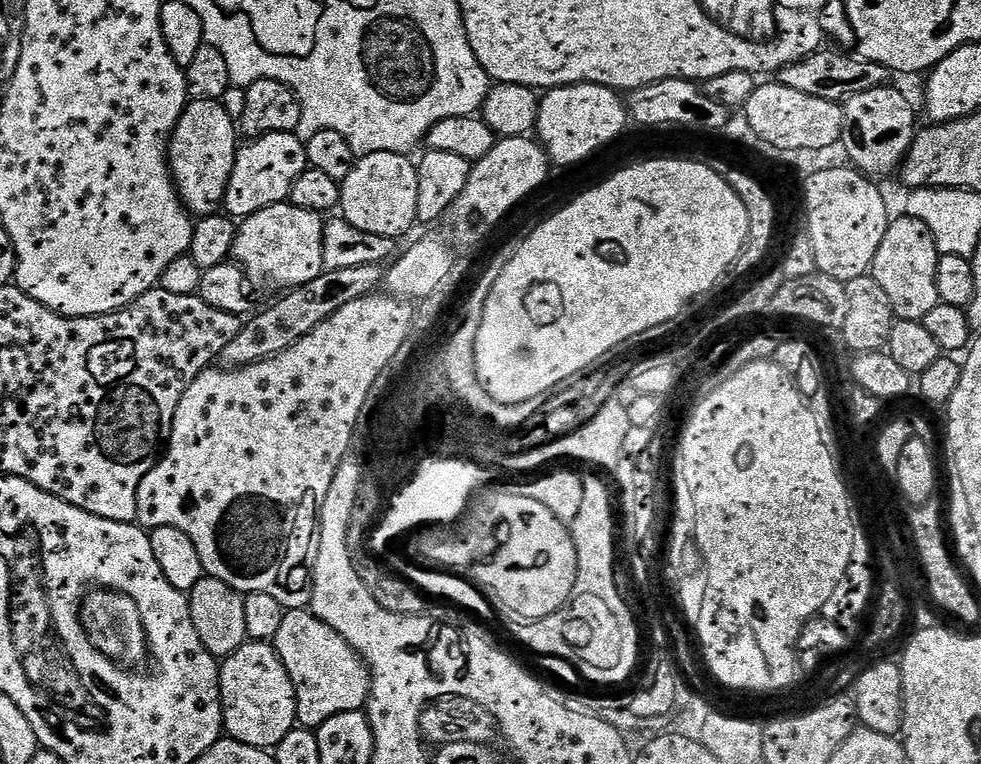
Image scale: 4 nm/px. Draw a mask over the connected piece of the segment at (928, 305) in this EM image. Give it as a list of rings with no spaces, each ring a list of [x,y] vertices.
[[[897,215],[889,223],[886,238],[882,238],[882,246],[878,246],[878,254],[874,254],[871,275],[882,286],[886,298],[890,298],[892,315],[896,320],[919,320],[923,322],[926,314],[941,303],[938,292],[938,266],[941,257],[936,249],[934,238],[918,218]]]

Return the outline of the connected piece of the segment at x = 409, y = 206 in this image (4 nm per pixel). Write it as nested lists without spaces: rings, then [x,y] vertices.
[[[372,152],[369,156],[359,157],[354,166],[354,170],[350,170],[348,177],[342,181],[340,185],[340,206],[339,211],[342,213],[343,219],[350,222],[350,226],[358,226],[358,230],[366,230],[366,234],[382,234],[383,236],[391,236],[393,238],[401,238],[411,230],[412,224],[417,223],[416,215],[418,214],[418,174],[416,173],[417,165],[408,161],[407,155],[399,152]]]

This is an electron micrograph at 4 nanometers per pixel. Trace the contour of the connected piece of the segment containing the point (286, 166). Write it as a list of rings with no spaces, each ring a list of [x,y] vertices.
[[[295,132],[266,134],[256,140],[248,140],[245,145],[236,153],[234,170],[224,195],[223,207],[233,218],[243,218],[258,210],[266,210],[266,206],[285,203],[294,182],[298,182],[298,178],[310,167],[305,141]]]

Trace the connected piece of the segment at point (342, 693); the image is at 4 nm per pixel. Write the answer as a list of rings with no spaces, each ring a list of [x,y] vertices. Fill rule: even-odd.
[[[307,607],[289,608],[285,611],[274,647],[282,666],[286,666],[286,674],[290,674],[290,682],[294,682],[296,718],[303,727],[315,730],[322,722],[326,722],[326,718],[334,718],[334,714],[358,712],[367,705],[368,693],[372,690],[372,677],[364,659]]]

